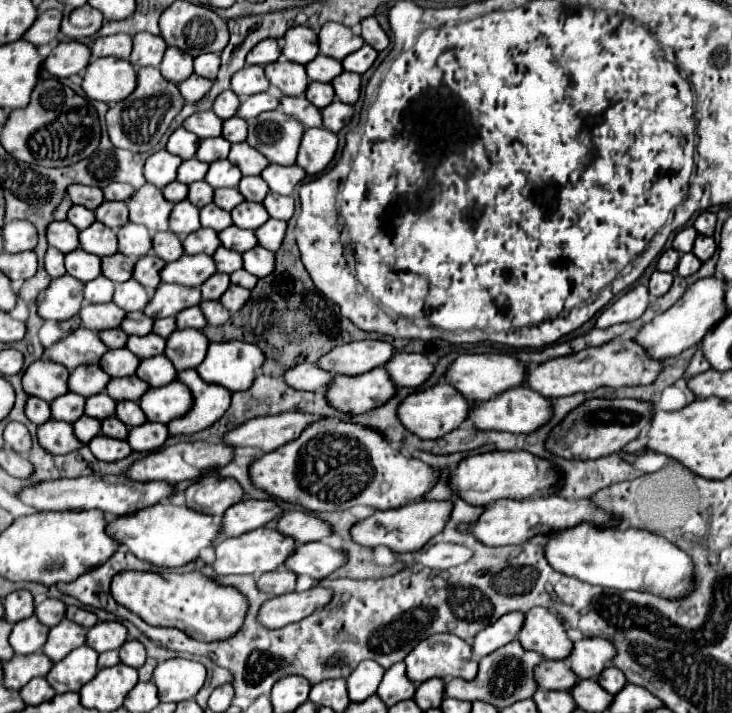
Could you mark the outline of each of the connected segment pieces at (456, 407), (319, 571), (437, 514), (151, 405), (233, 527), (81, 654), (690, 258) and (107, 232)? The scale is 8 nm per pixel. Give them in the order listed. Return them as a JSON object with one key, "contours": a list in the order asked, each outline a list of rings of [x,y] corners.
{"contours":[[[[438,382],[436,386],[430,386],[426,390],[416,390],[410,396],[406,396],[402,400],[402,404],[398,406],[398,420],[402,422],[402,426],[412,432],[414,436],[428,440],[428,438],[442,438],[444,434],[452,432],[454,428],[458,428],[468,414],[470,404],[466,400],[462,400],[462,396],[458,396],[458,390],[454,390],[452,386]]],[[[310,542],[310,544],[300,544],[286,560],[284,568],[296,574],[306,574],[314,580],[322,580],[328,574],[332,574],[336,568],[344,564],[346,556],[340,550],[334,550],[326,542]]],[[[430,500],[412,502],[402,508],[376,510],[372,516],[352,524],[350,538],[356,544],[368,546],[368,548],[388,546],[392,552],[414,552],[414,550],[422,548],[432,536],[436,536],[444,528],[444,524],[450,516],[450,510],[452,510],[450,502],[430,502]]],[[[174,380],[162,388],[150,388],[146,396],[140,400],[140,408],[146,414],[150,422],[162,422],[168,424],[170,420],[182,416],[186,410],[190,410],[192,396],[190,390]]],[[[240,500],[222,516],[222,536],[240,536],[270,524],[282,514],[272,500]]],[[[80,646],[72,650],[66,658],[56,662],[52,670],[46,674],[46,680],[52,684],[56,694],[78,692],[82,684],[90,682],[96,676],[98,672],[96,660],[98,660],[98,652],[94,652],[92,648]]],[[[690,252],[690,254],[682,254],[680,256],[680,262],[678,262],[678,274],[680,276],[690,276],[690,274],[694,274],[698,268],[702,266],[702,262]]],[[[94,222],[88,228],[80,232],[80,248],[96,254],[96,256],[110,256],[118,252],[118,242],[116,242],[116,232],[102,222]]]]}

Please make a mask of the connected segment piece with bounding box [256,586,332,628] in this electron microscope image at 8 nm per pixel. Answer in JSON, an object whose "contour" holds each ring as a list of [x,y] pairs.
{"contour":[[[314,586],[306,592],[290,592],[270,598],[262,604],[256,620],[266,628],[282,628],[292,622],[300,622],[312,612],[324,608],[332,598],[332,590]]]}

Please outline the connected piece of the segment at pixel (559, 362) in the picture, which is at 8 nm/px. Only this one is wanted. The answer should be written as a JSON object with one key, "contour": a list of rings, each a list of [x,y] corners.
{"contour":[[[612,340],[598,348],[586,348],[576,354],[554,358],[538,364],[536,368],[526,370],[524,386],[530,386],[534,392],[542,392],[546,398],[570,396],[576,392],[592,392],[600,386],[638,386],[650,384],[660,372],[660,362],[652,360],[636,342],[632,340]]]}

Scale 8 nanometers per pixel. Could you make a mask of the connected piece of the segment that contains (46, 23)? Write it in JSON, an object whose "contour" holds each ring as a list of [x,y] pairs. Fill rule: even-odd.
{"contour":[[[46,10],[36,18],[36,24],[30,26],[24,32],[24,40],[28,40],[34,46],[40,44],[48,44],[50,40],[56,38],[58,30],[60,30],[60,20],[62,20],[62,12],[60,10]]]}

